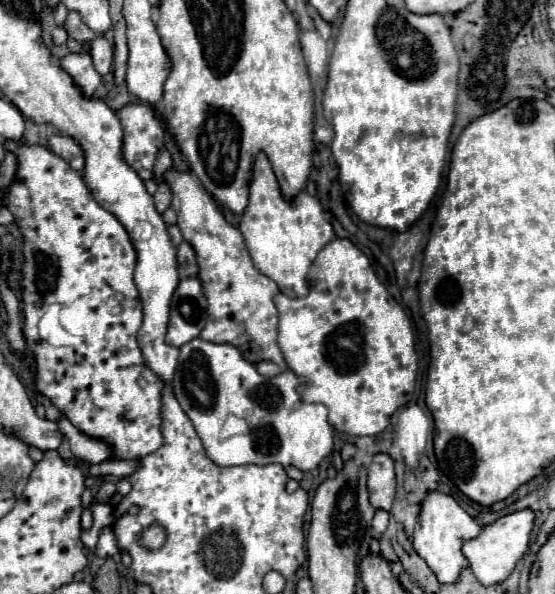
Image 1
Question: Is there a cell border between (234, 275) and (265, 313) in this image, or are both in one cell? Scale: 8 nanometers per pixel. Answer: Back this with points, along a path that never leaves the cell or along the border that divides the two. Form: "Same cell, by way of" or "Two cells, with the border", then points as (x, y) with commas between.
Same cell, by way of (267, 305)

